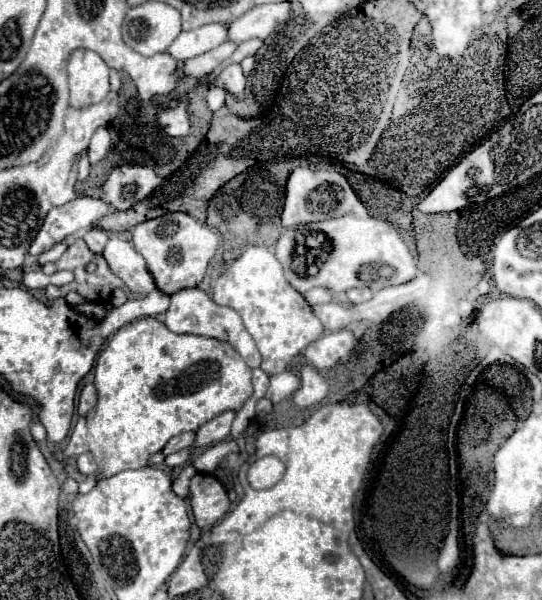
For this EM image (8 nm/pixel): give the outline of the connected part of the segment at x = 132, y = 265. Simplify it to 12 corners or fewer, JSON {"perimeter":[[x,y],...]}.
{"perimeter":[[111,236],[103,256],[133,294],[157,288],[145,258]]}

